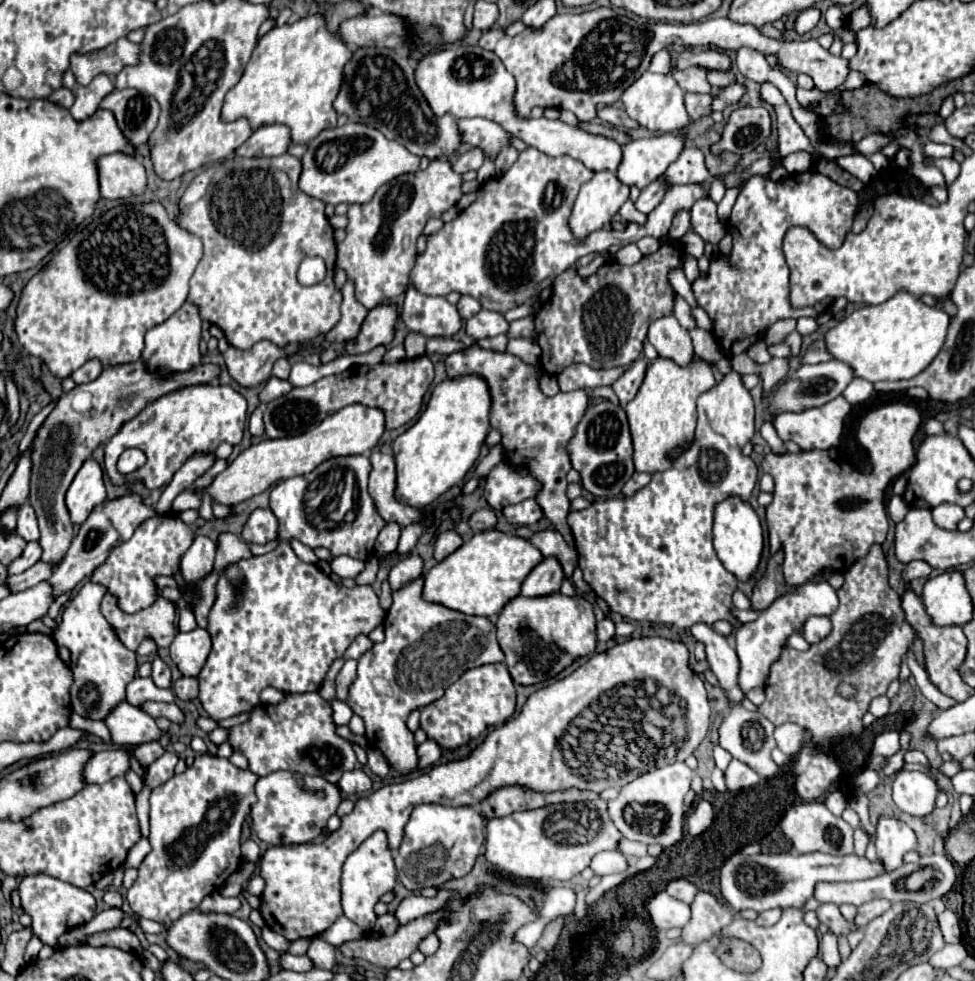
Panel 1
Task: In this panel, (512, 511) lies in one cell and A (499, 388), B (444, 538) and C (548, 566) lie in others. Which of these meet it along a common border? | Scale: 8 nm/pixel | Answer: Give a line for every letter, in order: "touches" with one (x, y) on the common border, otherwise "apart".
A: touches (540, 506)
B: apart
C: apart

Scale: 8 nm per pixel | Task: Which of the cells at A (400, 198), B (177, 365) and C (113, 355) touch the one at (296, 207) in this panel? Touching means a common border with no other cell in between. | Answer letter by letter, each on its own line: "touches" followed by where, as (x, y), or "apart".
A: touches (336, 255)
B: touches (197, 306)
C: touches (201, 255)

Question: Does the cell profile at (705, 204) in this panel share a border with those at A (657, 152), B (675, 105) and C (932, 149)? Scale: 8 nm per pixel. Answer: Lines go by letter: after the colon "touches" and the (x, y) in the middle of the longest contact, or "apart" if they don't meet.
A: apart
B: apart
C: apart

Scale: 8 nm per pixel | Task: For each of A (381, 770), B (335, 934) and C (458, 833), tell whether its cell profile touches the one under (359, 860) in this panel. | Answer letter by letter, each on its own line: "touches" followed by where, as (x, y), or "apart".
A: apart
B: touches (354, 922)
C: touches (394, 864)

